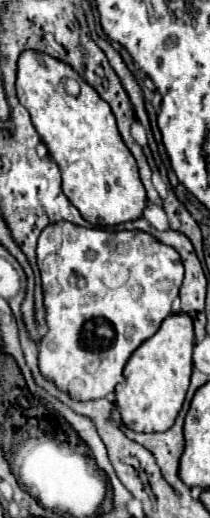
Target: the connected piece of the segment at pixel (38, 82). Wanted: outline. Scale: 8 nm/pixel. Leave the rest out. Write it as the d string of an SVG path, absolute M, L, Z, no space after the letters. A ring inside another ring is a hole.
M24 51L24 55L20 55L16 93L20 103L28 109L50 157L60 167L64 195L80 215L96 227L114 227L140 219L146 207L146 191L138 175L136 159L124 145L108 103L104 103L72 67L36 51ZM64 77L80 81L78 97L70 97L64 91Z

